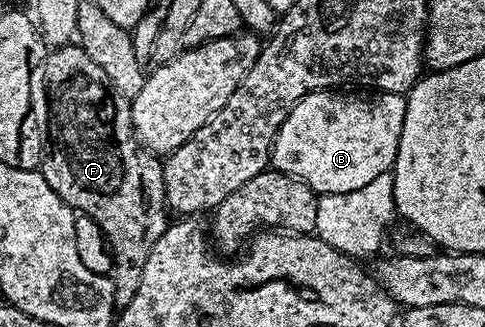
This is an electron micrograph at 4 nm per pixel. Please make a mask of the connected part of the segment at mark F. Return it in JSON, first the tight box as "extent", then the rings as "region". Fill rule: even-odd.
{"extent":[41,45,169,309],"region":[[[66,45],[54,48],[54,50],[48,54],[47,58],[43,60],[42,80],[44,82],[47,81],[47,103],[45,99],[45,107],[49,112],[47,116],[47,137],[49,146],[41,164],[43,176],[45,177],[45,181],[49,181],[49,185],[54,191],[67,202],[68,207],[74,209],[80,216],[88,215],[88,217],[99,226],[100,233],[107,238],[107,243],[111,246],[111,259],[115,262],[115,275],[113,274],[115,305],[116,308],[119,309],[125,308],[129,305],[133,293],[137,293],[137,285],[141,285],[141,273],[145,273],[145,261],[149,261],[149,253],[153,249],[153,245],[157,245],[161,233],[165,233],[165,229],[169,226],[169,218],[167,219],[167,215],[169,216],[169,208],[167,206],[167,198],[165,197],[163,163],[160,162],[154,154],[148,151],[135,135],[133,121],[131,120],[130,102],[112,91],[111,86],[107,84],[107,78],[101,73],[101,69],[97,69],[97,65],[93,65],[93,61],[89,58],[89,53],[85,53],[82,47],[78,45]]]}

